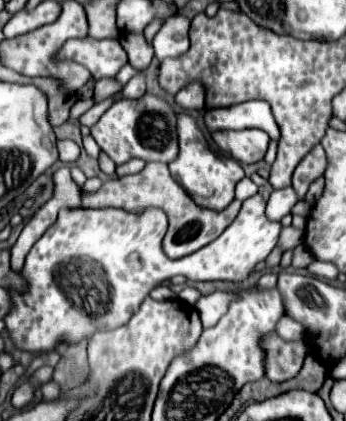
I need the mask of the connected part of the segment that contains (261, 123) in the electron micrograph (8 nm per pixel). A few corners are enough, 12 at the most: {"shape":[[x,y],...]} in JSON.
{"shape":[[265,101],[211,109],[211,133],[257,127],[279,139],[279,127]]}

